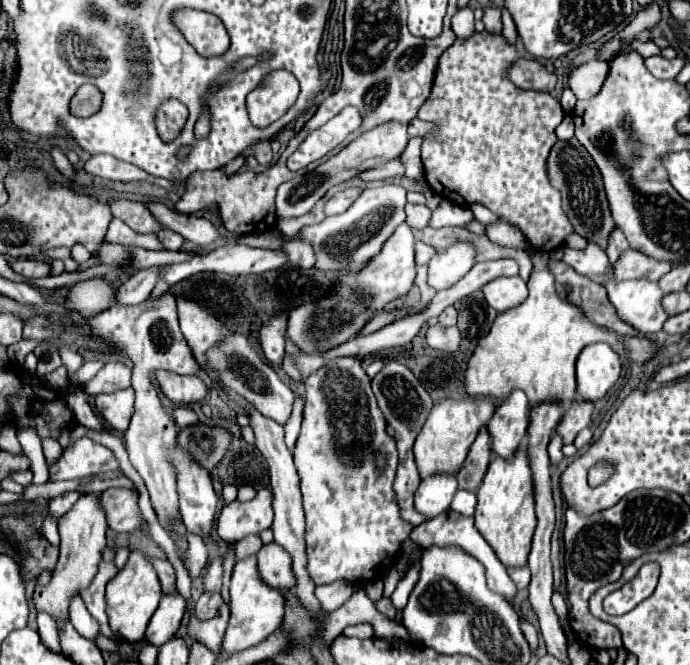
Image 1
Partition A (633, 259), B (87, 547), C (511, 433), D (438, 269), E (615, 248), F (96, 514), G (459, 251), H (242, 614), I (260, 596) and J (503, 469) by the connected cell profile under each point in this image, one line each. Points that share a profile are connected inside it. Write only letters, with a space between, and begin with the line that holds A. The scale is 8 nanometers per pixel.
A
B F
C
D G
E
H I
J

